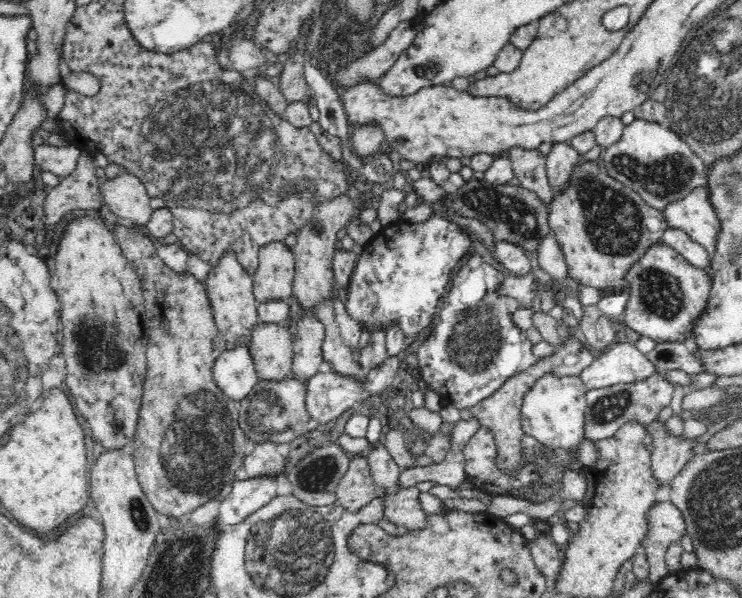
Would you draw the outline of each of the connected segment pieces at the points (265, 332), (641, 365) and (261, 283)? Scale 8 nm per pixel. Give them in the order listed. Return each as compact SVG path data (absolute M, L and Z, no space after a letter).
M259 322L246 339L259 380L292 377L293 341L285 324Z
M615 343L596 355L579 377L590 391L641 381L655 370L654 363L636 345Z
M284 241L269 242L259 250L259 265L253 274L257 301L289 300L295 275L294 253Z

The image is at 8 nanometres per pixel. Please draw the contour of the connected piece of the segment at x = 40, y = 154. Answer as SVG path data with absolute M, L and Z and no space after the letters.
M47 142L34 148L35 164L38 164L44 171L50 171L59 177L74 172L81 150L74 145L53 146Z

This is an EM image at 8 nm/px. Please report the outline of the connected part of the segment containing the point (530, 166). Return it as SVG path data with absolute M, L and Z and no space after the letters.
M519 146L508 149L508 158L513 166L513 173L522 187L534 192L548 209L555 194L549 185L546 170L546 155L539 149L528 150Z

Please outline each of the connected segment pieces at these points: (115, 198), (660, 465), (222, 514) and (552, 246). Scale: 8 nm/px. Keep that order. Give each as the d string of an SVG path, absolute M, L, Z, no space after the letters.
M121 171L112 179L102 180L101 193L103 203L134 226L144 226L150 220L150 196L136 175Z
M653 421L647 426L648 441L653 444L651 466L660 488L670 485L672 479L695 456L694 446L699 438L673 436L662 421Z
M266 475L236 481L231 492L221 502L219 514L213 520L214 527L222 532L268 504L278 490L276 478L276 475Z
M551 232L539 240L537 253L540 268L548 272L553 280L562 281L568 276L568 265L566 265L564 253Z

